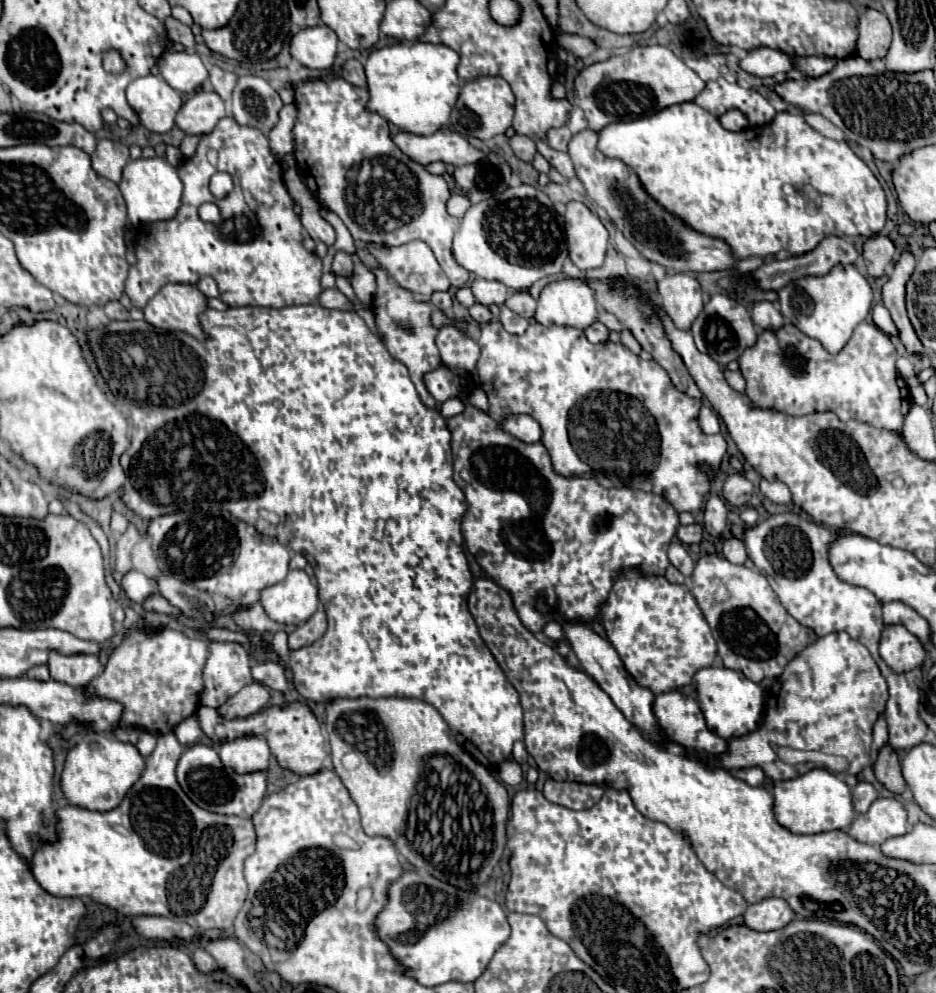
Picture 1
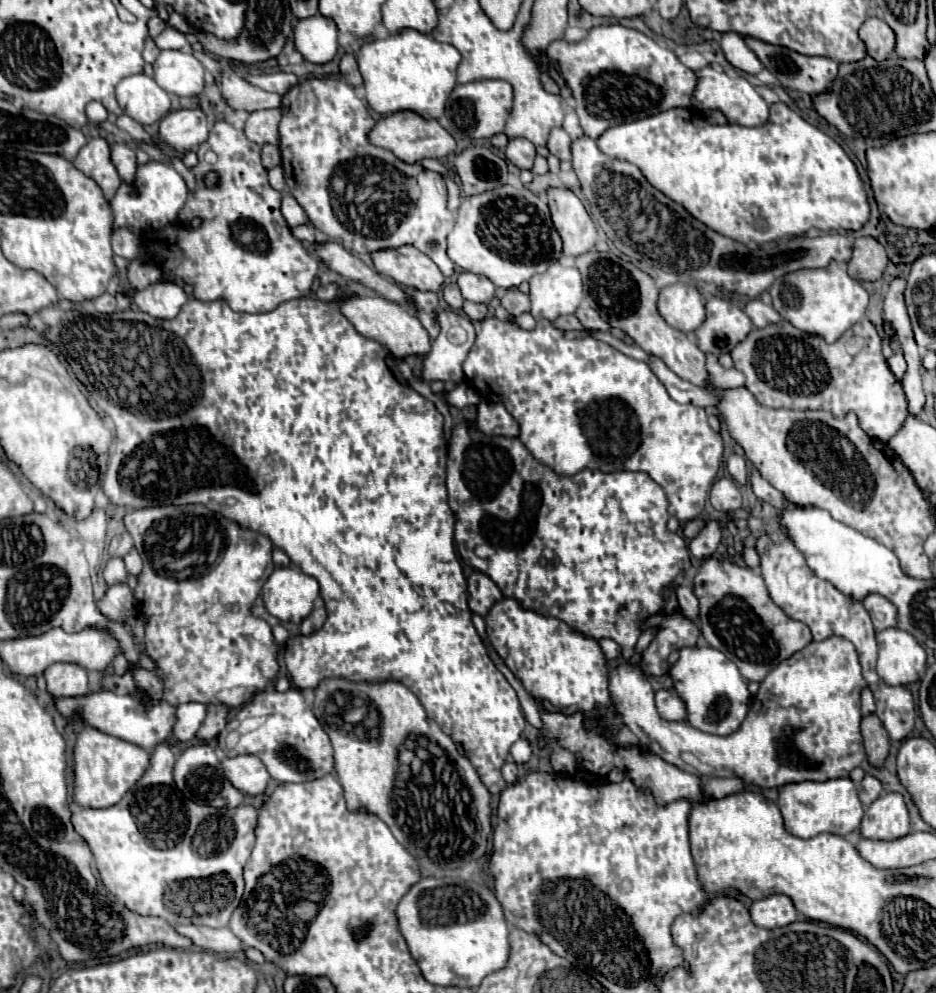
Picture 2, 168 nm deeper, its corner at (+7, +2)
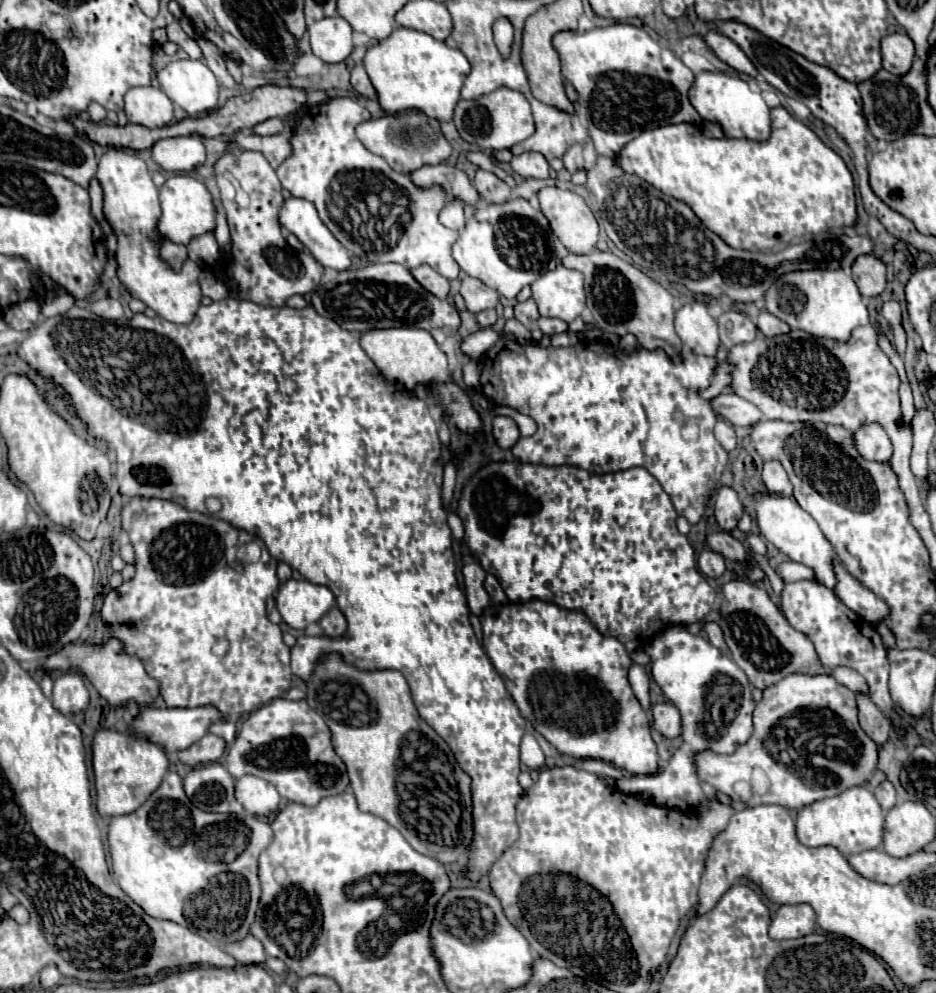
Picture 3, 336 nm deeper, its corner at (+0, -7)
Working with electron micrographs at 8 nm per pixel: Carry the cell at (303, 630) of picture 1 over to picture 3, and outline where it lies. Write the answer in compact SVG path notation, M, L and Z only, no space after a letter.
M332 607L322 619L320 619L320 627L322 627L322 633L326 637L340 637L344 635L346 631L346 619L344 615L340 613L338 607Z

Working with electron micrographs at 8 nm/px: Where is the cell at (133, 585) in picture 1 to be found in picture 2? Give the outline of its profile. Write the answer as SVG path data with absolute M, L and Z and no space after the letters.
M117 556L109 558L109 560L107 560L107 564L105 564L105 570L103 570L103 576L105 576L107 584L125 582L125 578L127 578L127 568L125 568L123 560L121 560L121 558L117 558Z

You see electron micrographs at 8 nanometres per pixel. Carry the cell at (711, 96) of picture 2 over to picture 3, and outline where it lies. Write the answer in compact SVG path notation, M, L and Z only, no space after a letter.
M698 73L690 91L692 105L704 121L720 123L726 137L764 141L770 135L770 107L760 93L754 93L740 77L728 77L722 73Z

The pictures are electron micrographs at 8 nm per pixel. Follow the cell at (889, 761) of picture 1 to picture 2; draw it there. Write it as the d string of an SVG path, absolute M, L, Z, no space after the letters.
M867 714L861 720L861 734L865 738L865 750L873 766L883 766L889 754L889 734L881 726L881 720L875 714Z

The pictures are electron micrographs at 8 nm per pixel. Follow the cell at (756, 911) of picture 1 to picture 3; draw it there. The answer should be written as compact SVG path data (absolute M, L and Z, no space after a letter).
M782 905L770 923L770 937L796 939L810 935L816 929L816 913L810 905Z

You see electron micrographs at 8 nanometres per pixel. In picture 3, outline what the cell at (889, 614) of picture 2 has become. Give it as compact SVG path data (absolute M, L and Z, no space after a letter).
M836 567L836 575L840 575L840 579L834 587L834 593L846 607L856 611L864 621L878 625L890 615L890 607L884 603L884 599L872 593L868 587L864 587L848 571Z

